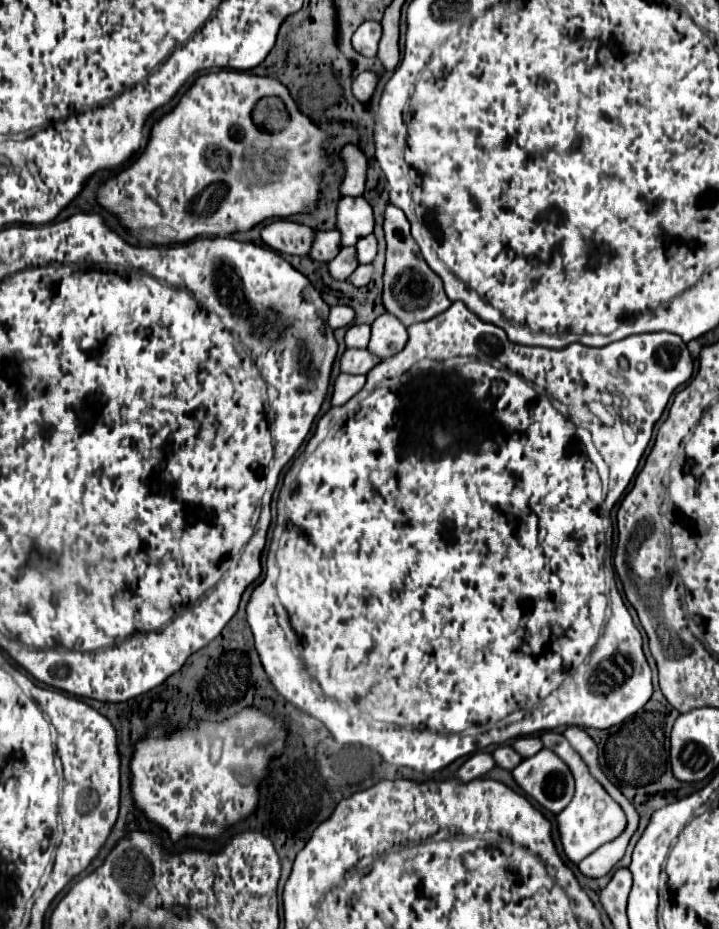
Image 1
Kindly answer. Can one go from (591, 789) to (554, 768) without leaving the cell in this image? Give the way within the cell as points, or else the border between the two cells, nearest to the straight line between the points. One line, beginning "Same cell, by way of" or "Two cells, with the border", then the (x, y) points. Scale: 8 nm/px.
Two cells, with the border (544, 747), (555, 752), (567, 764), (574, 778), (574, 796), (569, 805), (556, 815)

